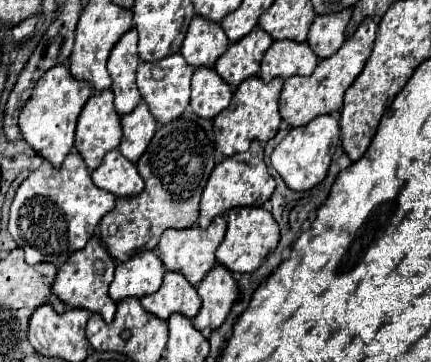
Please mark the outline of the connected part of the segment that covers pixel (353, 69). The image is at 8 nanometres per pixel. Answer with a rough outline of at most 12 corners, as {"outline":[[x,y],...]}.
{"outline":[[377,23],[355,35],[309,77],[283,83],[279,113],[291,127],[343,107],[373,51]]}

